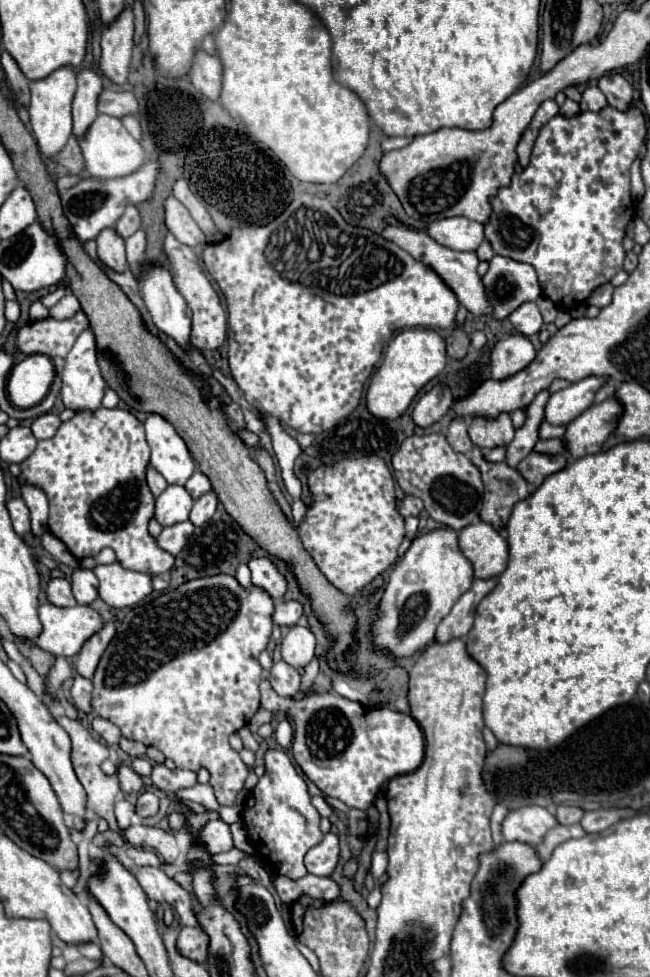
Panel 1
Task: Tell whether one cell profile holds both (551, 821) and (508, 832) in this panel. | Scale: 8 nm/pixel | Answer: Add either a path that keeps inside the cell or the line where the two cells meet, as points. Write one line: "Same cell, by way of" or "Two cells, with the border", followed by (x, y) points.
Same cell, by way of (517, 815)

